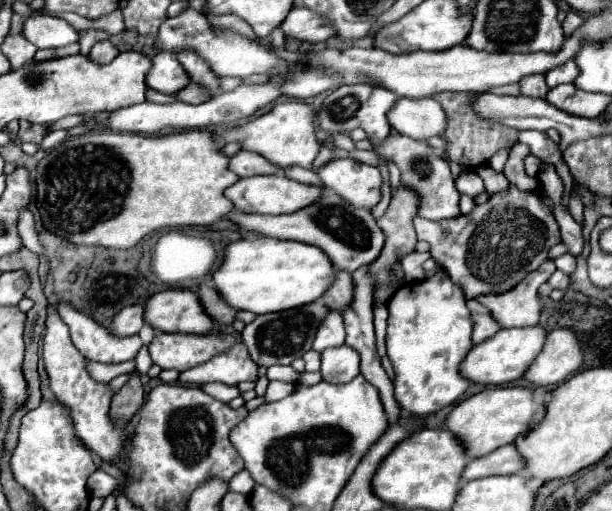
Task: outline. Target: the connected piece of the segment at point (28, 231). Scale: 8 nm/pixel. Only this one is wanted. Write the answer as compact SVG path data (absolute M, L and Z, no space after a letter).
M23 210L23 212L19 214L17 230L19 230L19 236L21 236L25 248L29 248L29 250L35 252L35 254L41 254L41 252L43 252L43 246L39 244L37 230L35 230L35 224L33 224L33 214L31 214L29 210Z

